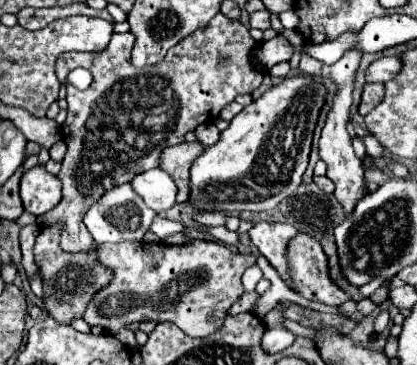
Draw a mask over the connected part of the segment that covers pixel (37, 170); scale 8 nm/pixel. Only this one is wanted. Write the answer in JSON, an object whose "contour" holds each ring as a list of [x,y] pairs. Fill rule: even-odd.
{"contour":[[[35,165],[21,177],[21,201],[25,211],[43,215],[61,201],[61,181],[45,165]]]}

